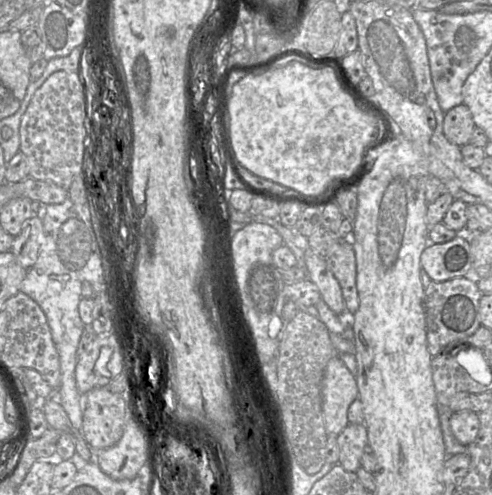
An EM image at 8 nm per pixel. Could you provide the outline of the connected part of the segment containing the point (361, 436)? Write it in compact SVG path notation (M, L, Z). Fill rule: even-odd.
M349 423L337 435L339 447L339 464L348 472L361 467L363 450L368 445L367 430L364 424Z

